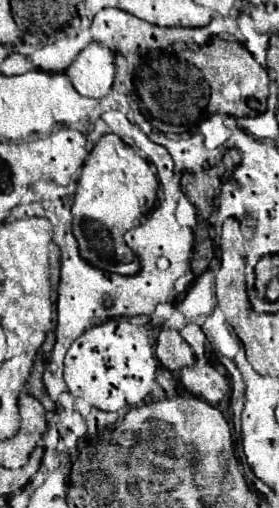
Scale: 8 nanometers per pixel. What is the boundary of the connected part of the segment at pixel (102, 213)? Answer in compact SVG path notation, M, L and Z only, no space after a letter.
M116 134L102 136L92 148L76 186L74 224L80 228L80 234L88 248L82 250L84 258L110 274L136 274L138 264L134 252L122 242L122 236L140 220L144 212L154 206L154 196L156 174L148 160L144 160L134 148L124 144Z

